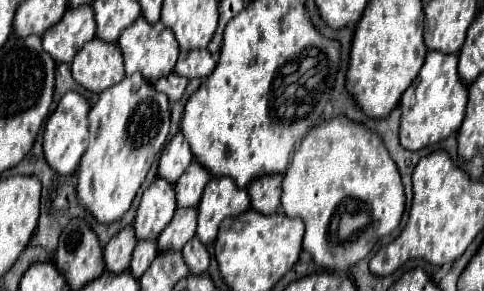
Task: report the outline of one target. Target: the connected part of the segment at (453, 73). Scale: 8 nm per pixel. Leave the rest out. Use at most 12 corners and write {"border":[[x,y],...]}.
{"border":[[430,51],[402,95],[402,147],[456,133],[466,113],[458,55]]}

